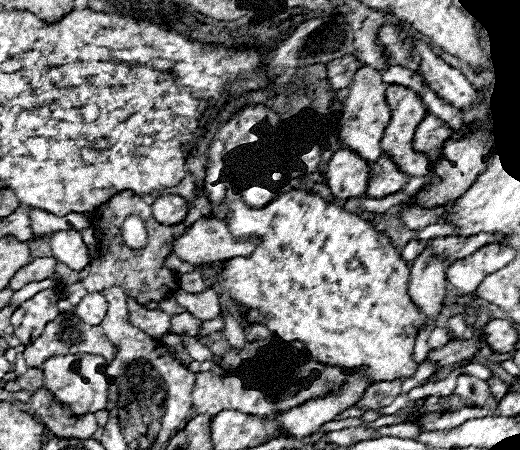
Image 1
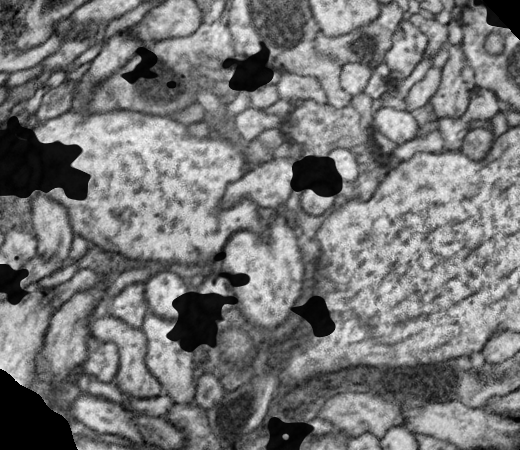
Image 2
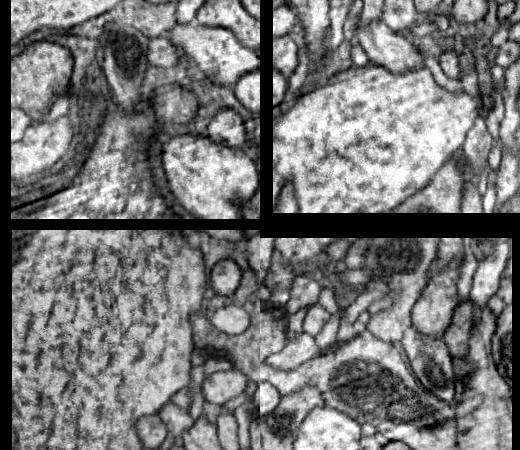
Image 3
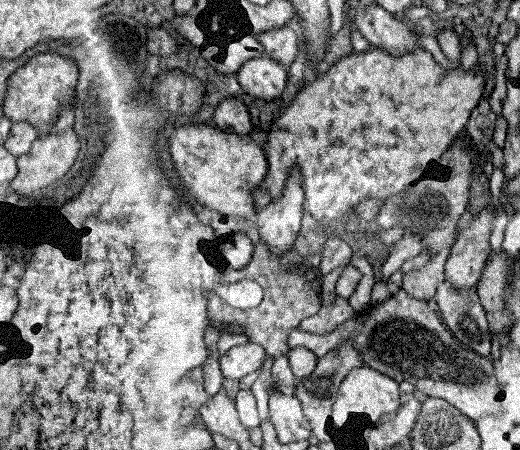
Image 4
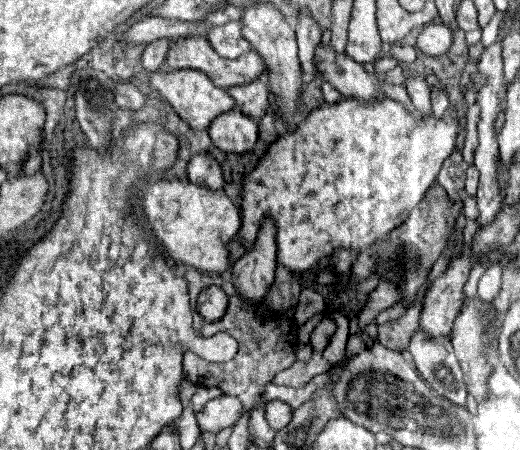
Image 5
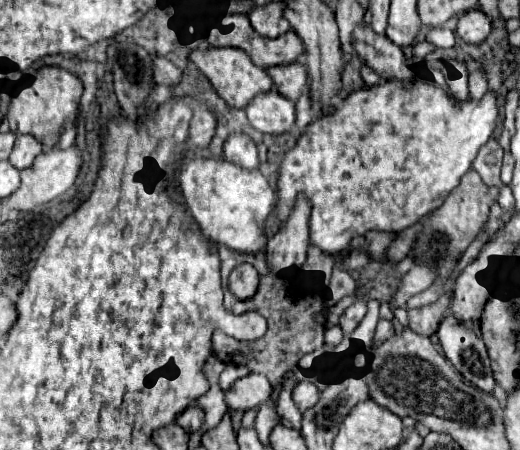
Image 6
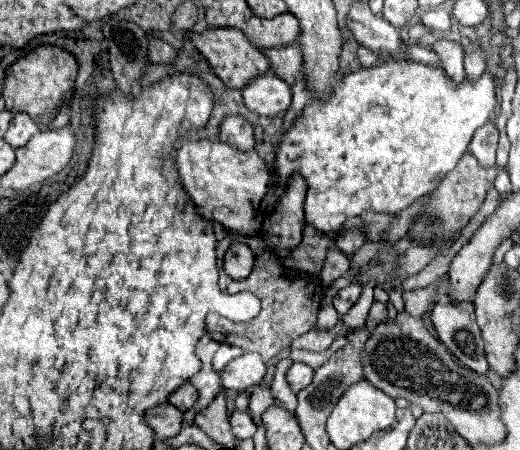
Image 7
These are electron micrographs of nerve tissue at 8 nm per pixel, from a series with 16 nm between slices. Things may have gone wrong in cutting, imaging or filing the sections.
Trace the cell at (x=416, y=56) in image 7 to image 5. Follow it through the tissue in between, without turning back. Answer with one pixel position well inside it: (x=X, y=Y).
(x=396, y=92)

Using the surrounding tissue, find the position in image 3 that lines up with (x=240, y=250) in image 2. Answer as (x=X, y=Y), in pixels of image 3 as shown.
(x=241, y=175)

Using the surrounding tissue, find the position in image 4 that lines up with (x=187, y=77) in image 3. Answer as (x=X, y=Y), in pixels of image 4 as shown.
(x=189, y=66)

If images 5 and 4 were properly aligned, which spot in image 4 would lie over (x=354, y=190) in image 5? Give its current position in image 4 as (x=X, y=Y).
(x=382, y=138)

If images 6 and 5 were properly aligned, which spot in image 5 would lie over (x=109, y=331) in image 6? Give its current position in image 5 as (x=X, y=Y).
(x=80, y=357)

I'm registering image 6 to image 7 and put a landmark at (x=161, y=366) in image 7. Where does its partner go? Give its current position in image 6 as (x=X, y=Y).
(x=167, y=386)

